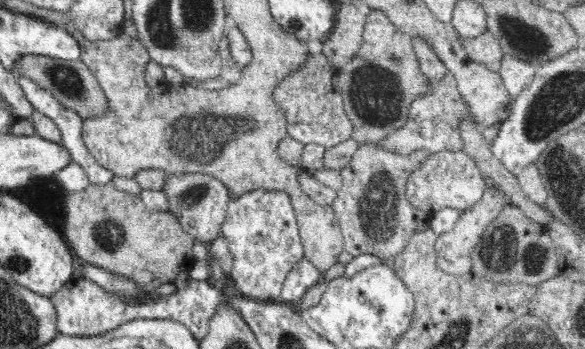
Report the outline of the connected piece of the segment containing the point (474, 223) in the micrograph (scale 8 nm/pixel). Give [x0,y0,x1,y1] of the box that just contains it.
[436,184,511,276]

